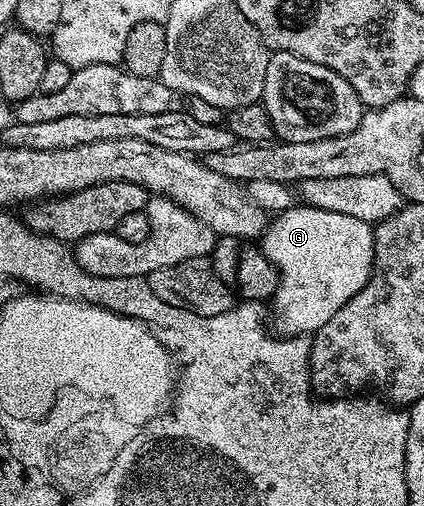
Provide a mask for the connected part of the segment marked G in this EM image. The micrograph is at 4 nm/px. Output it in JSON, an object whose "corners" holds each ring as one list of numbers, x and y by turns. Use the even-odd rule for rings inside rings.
{"corners":[[296,204,290,210,277,215,269,223,266,233,260,239,260,245,264,256,268,256,270,263,278,269,278,287,272,299,272,305,274,305,272,326,274,318,275,328,273,326,273,329,282,336,313,336,317,330,324,328,324,324,328,324,328,320,332,320,332,316,336,316,336,312,340,312,340,308,344,308,344,304,348,304,348,300,352,300,352,296,356,296,356,292,360,292,360,288,364,288,364,284,368,284,370,274,374,270,374,226,364,220,356,220,356,216,344,216,340,212,324,212,324,208]]}

